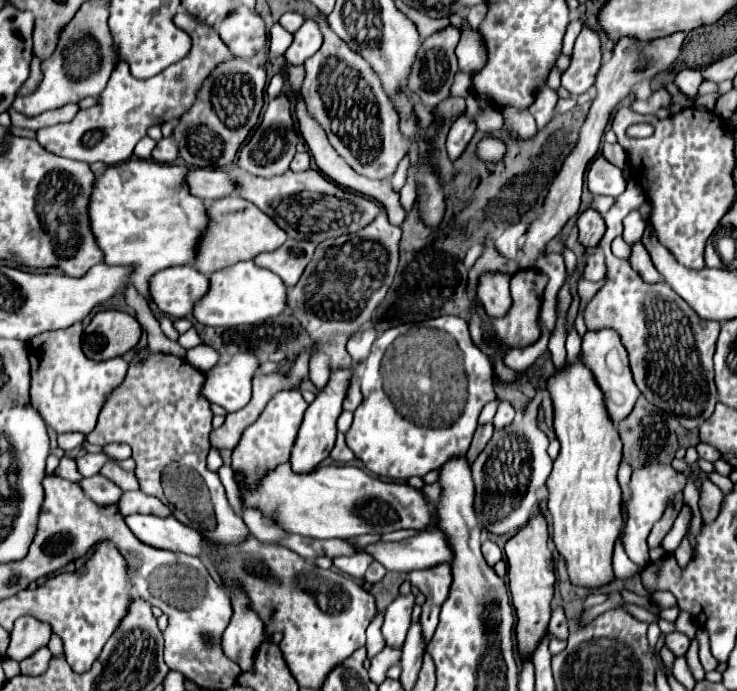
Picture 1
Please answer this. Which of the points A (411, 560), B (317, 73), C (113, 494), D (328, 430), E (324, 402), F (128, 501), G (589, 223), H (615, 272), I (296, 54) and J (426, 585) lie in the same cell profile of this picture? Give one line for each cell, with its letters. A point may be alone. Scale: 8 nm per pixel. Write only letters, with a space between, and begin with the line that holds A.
A
B
C
D E
F
G
H
I
J

